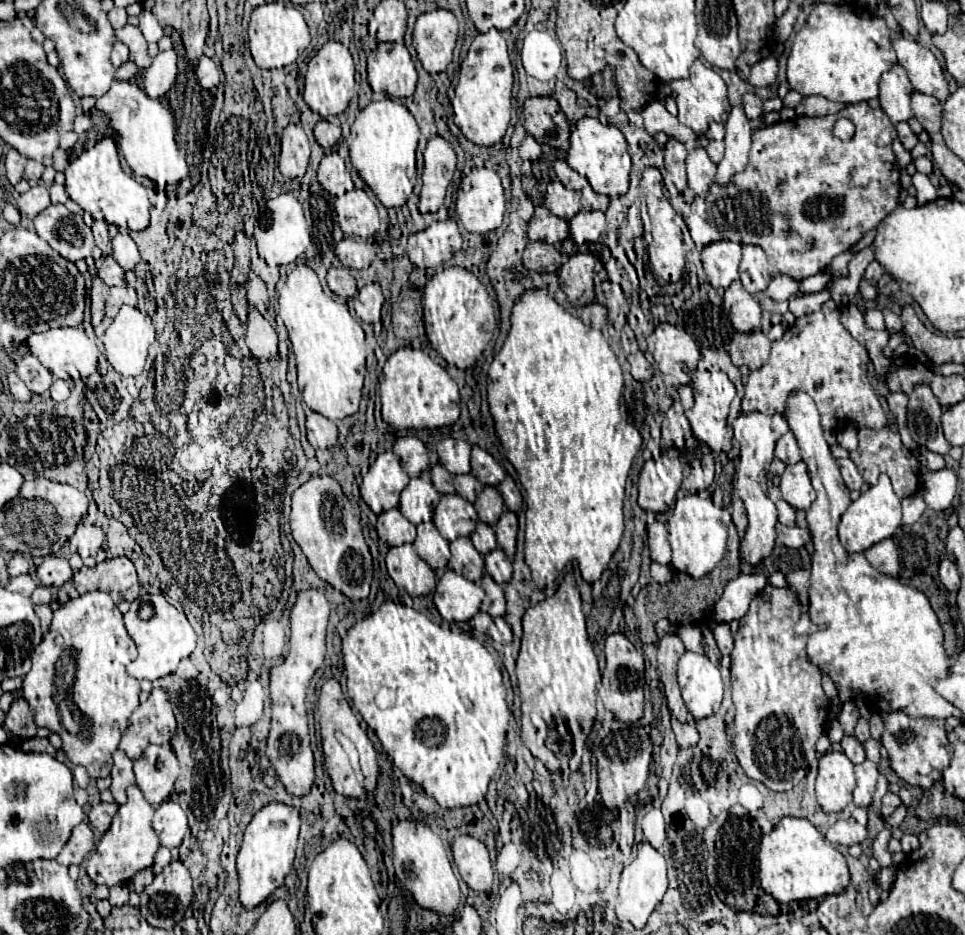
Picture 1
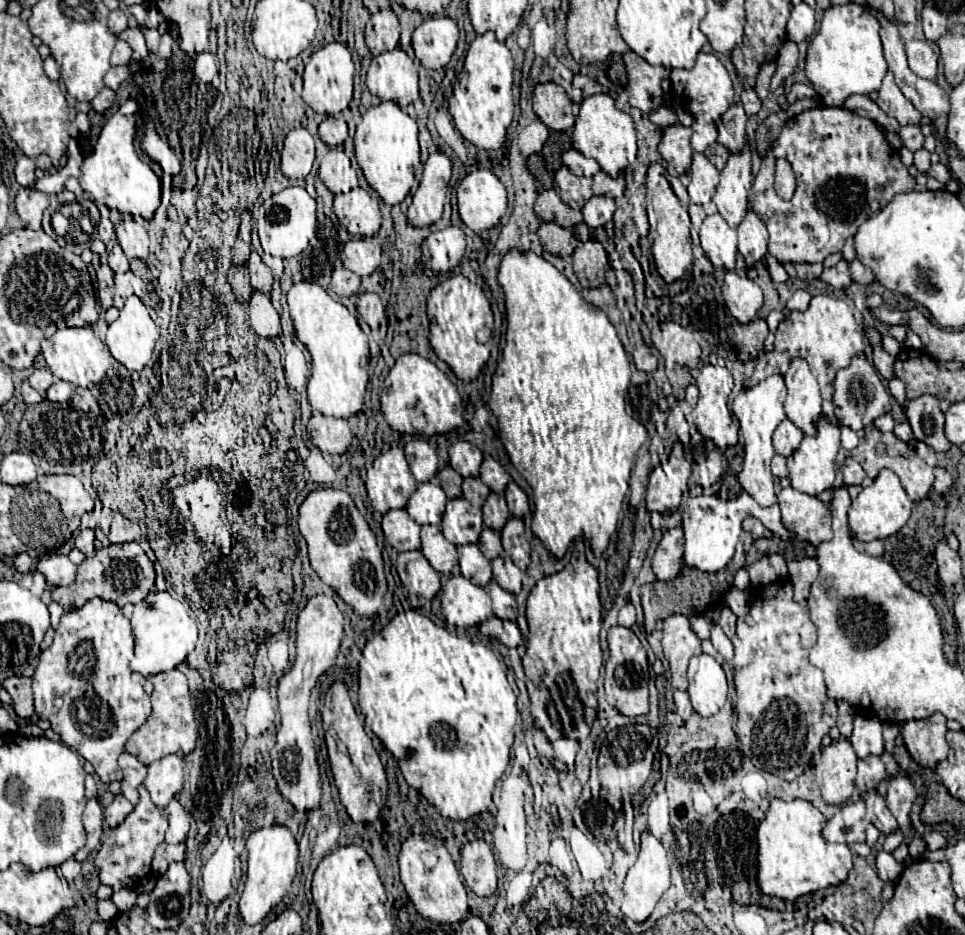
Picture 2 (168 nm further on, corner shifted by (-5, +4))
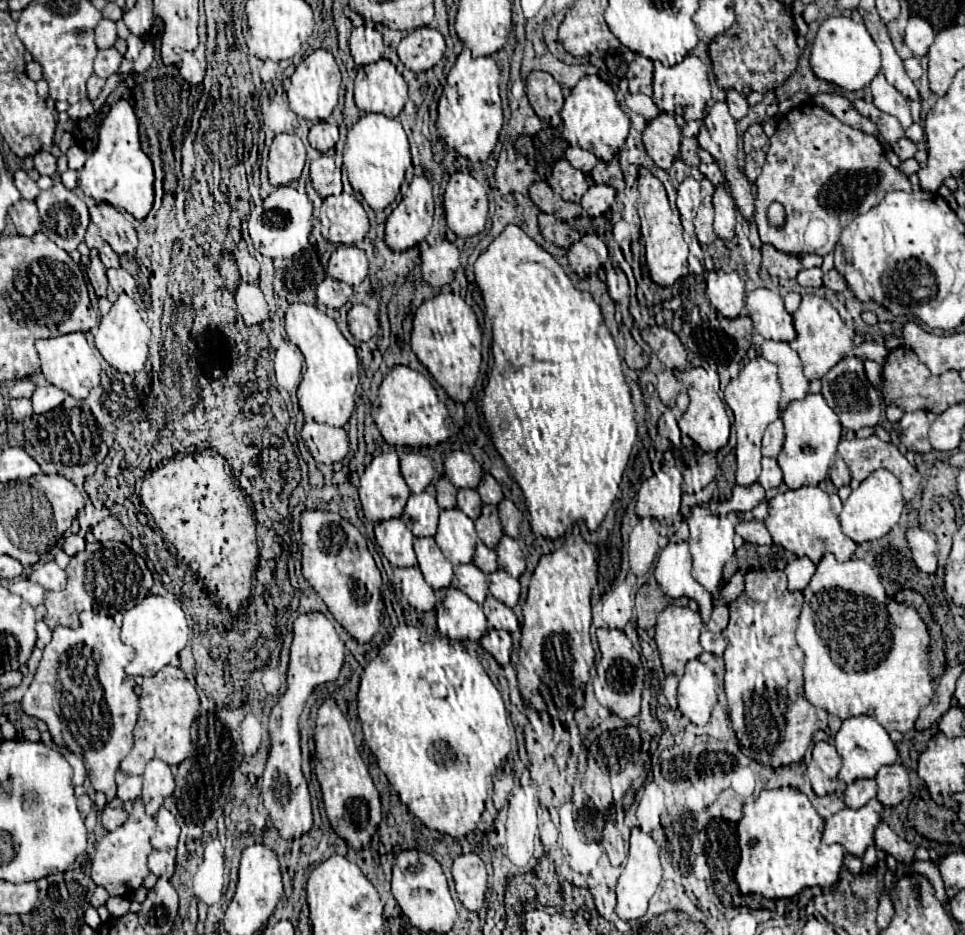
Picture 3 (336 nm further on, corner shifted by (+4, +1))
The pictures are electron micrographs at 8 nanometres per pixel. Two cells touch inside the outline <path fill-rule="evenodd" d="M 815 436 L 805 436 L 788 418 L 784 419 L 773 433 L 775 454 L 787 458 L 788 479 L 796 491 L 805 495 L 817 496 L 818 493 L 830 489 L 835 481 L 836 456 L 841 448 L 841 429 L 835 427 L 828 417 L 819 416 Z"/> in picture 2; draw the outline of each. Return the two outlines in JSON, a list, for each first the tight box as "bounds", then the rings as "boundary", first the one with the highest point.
[{"bounds":[787,416,841,496],"boundary":[[[819,416],[815,436],[805,436],[797,451],[787,457],[788,479],[796,491],[805,495],[817,496],[818,493],[830,489],[835,481],[836,456],[841,448],[841,429],[835,427],[828,420],[828,417]]]},{"bounds":[773,418,805,457],"boundary":[[[788,418],[784,419],[773,433],[773,446],[775,454],[790,457],[797,451],[805,435]]]}]

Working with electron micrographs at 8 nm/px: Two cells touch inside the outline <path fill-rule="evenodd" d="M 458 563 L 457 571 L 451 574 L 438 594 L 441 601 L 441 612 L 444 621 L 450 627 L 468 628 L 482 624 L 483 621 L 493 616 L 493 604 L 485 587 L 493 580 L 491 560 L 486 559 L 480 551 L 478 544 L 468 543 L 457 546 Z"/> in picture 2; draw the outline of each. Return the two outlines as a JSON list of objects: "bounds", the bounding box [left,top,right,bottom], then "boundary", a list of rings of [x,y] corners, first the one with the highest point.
[{"bounds":[457,543,493,587],"boundary":[[[468,543],[457,546],[458,563],[457,571],[471,583],[486,587],[493,580],[493,569],[491,560],[486,559],[480,551],[478,544]]]},{"bounds":[438,572,493,627],"boundary":[[[458,572],[449,578],[438,596],[443,619],[450,627],[472,627],[493,616],[493,604],[485,587],[471,583]]]}]

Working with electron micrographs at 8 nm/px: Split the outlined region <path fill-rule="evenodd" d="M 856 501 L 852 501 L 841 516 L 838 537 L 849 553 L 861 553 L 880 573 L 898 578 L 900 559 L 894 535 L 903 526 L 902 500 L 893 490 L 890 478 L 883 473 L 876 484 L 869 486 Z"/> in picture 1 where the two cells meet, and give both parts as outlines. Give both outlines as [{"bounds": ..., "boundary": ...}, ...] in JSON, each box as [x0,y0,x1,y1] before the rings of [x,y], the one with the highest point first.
[{"bounds":[838,473,902,553],"boundary":[[[883,473],[876,484],[869,486],[856,501],[852,501],[847,511],[841,516],[838,537],[841,545],[849,553],[863,553],[871,545],[894,538],[902,524],[902,500],[893,490],[890,478]]]},{"bounds":[862,538,900,578],"boundary":[[[892,538],[871,545],[862,554],[877,571],[898,578],[900,559],[898,547]]]}]

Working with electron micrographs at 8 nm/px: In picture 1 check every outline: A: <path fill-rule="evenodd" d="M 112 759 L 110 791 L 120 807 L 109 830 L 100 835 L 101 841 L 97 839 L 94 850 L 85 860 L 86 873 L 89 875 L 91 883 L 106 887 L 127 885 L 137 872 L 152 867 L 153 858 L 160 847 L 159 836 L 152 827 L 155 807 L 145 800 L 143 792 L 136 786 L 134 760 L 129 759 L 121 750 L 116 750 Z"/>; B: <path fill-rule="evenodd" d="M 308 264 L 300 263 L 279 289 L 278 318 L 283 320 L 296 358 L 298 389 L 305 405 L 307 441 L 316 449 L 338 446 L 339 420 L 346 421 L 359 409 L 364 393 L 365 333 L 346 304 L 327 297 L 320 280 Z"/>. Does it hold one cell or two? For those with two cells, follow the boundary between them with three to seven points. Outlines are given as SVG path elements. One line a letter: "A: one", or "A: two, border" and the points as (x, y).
A: two, border (135, 784), (131, 784), (125, 790), (126, 801), (120, 805)
B: two, border (305, 407), (310, 407), (336, 423)

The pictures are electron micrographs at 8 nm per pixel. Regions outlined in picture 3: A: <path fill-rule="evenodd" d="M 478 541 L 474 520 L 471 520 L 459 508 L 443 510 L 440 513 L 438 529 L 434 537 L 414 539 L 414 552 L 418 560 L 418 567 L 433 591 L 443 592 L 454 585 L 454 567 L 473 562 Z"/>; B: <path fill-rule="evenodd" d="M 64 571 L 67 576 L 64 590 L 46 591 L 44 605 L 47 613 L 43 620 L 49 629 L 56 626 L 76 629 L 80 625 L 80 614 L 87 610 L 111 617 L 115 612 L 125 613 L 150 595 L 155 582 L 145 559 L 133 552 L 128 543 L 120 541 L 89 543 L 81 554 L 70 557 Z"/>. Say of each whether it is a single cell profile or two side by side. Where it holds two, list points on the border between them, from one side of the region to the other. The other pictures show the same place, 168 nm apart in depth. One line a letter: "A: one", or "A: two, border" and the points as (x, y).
A: two, border (434, 537), (434, 542), (444, 557), (454, 566)
B: one

